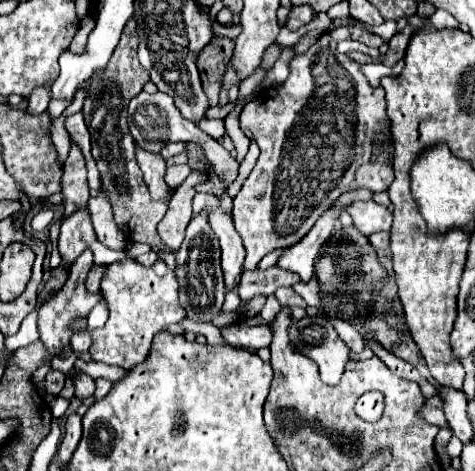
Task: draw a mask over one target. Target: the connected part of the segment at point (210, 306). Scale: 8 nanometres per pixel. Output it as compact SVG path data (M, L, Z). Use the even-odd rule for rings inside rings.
M201 210L187 226L187 236L181 248L175 254L177 258L177 280L179 280L179 300L187 310L187 318L209 322L215 314L221 312L225 284L221 280L221 248L215 232L209 226L209 212Z

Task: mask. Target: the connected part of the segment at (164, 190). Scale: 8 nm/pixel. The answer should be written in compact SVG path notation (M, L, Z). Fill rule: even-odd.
M135 144L135 158L143 170L145 182L149 186L151 198L161 198L167 200L169 198L169 186L165 184L163 176L165 176L165 160L161 158L161 154L153 154L141 146Z

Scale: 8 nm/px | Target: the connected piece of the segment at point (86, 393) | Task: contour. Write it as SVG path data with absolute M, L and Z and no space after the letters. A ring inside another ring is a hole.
M77 374L77 376L73 378L73 384L75 384L75 396L77 396L79 400L85 400L85 398L93 396L93 392L95 392L95 382L93 382L93 378L89 378L89 376L85 376L85 374Z

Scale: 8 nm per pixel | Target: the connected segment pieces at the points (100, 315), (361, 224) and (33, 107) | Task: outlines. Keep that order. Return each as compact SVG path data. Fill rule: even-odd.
M101 300L101 302L89 312L89 316L87 316L87 320L89 320L89 330L93 330L93 328L103 328L105 322L107 322L107 316L109 316L109 310L105 308L105 300Z
M373 200L353 202L349 206L349 214L351 214L357 230L363 232L363 236L371 236L375 232L389 230L391 222L393 222L393 214L387 208L375 204Z
M47 84L37 86L27 100L27 110L31 114L41 114L47 110L49 102L51 102L51 86L47 86Z

